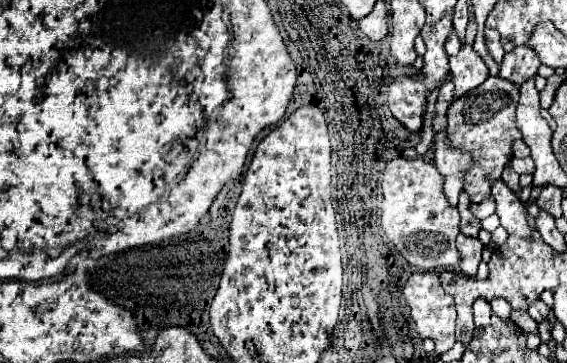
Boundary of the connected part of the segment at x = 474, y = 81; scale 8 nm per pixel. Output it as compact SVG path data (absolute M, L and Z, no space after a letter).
M462 44L460 52L450 58L450 72L456 96L474 90L488 78L488 68L484 60L474 52L470 44Z

